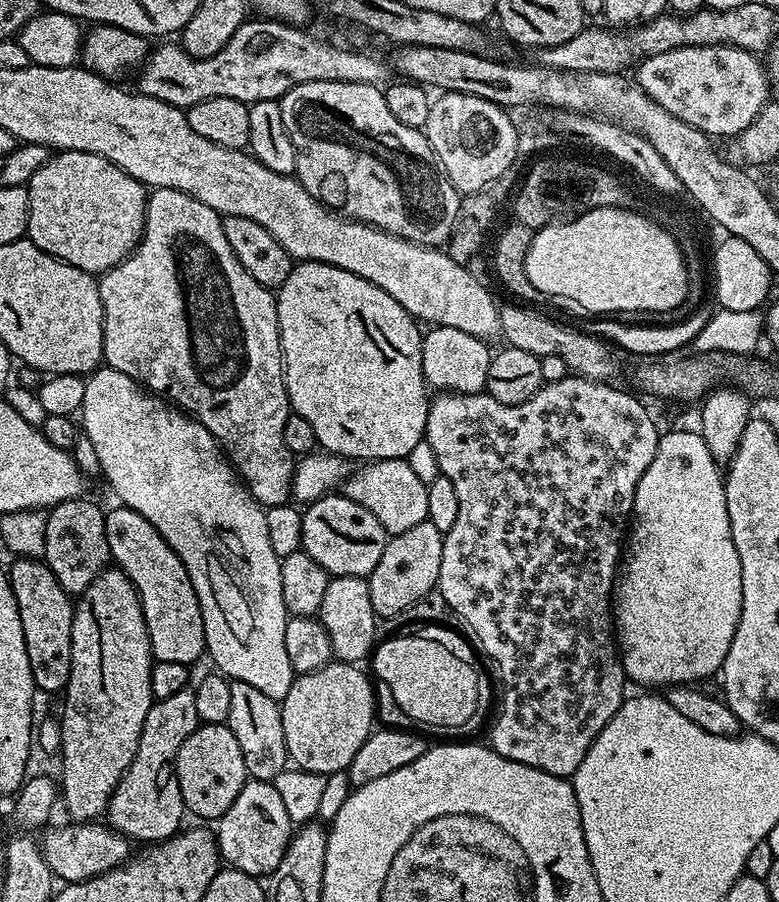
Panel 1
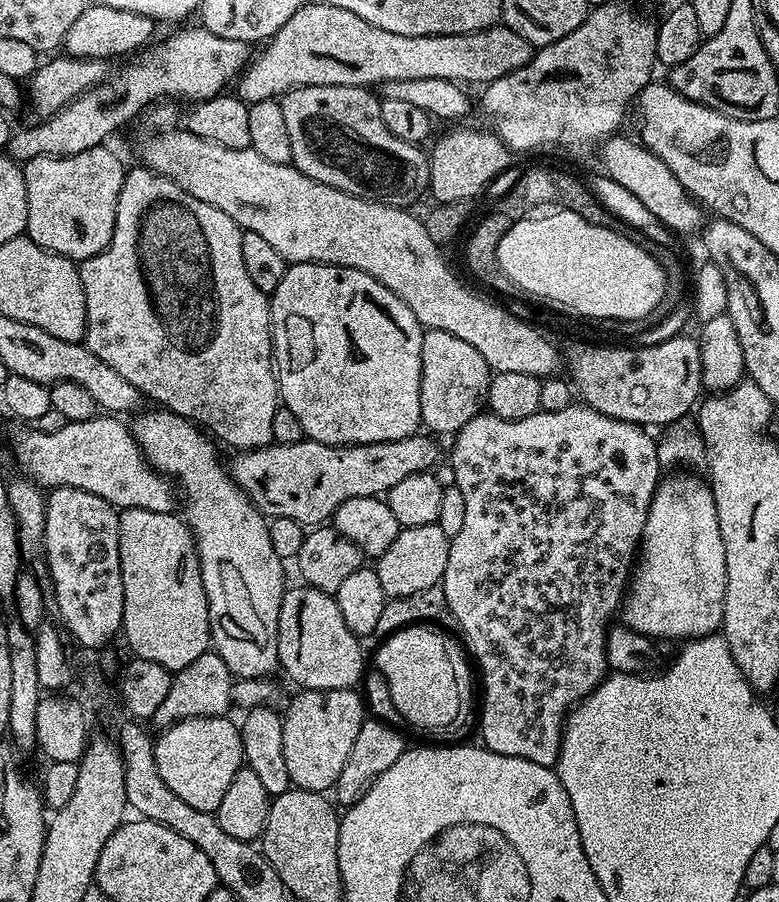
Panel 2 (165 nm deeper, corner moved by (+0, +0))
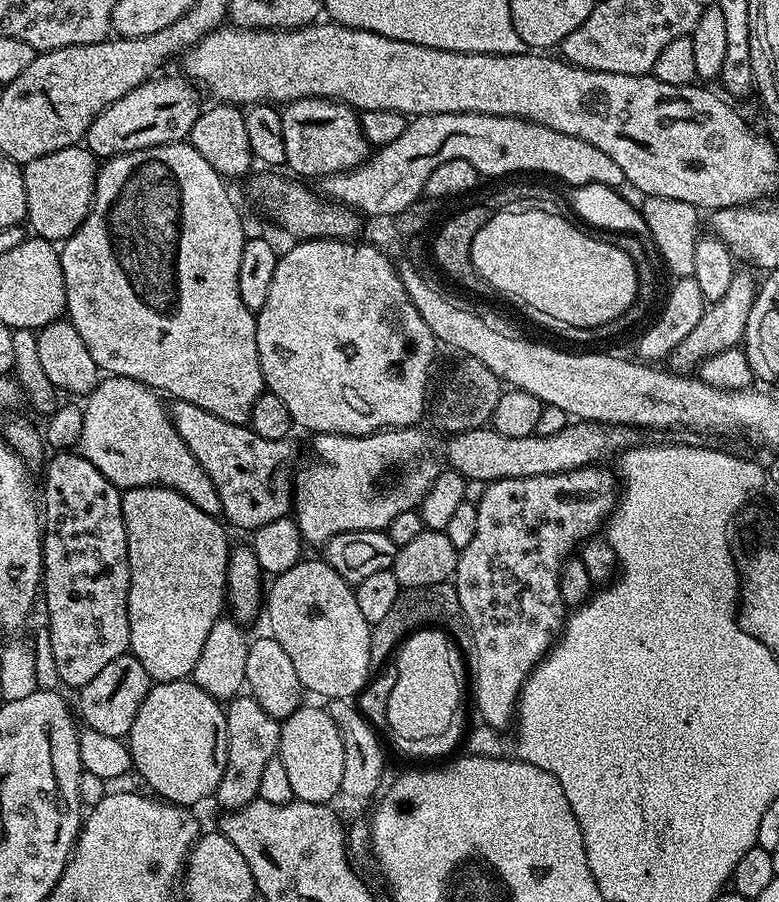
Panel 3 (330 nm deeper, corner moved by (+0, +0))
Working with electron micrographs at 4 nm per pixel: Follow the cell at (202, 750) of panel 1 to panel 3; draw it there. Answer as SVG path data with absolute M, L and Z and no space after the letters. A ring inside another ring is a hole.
M191 678L182 680L165 680L153 683L151 690L146 694L142 706L138 706L138 718L134 718L134 726L130 726L126 737L129 753L132 755L132 768L134 772L141 776L149 784L151 791L161 800L166 800L170 804L181 806L196 806L199 800L204 800L215 793L218 782L222 782L222 770L226 770L226 718L225 709L221 701L216 700L206 690L202 690Z

